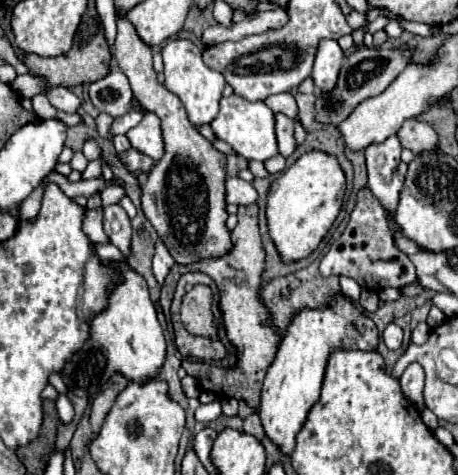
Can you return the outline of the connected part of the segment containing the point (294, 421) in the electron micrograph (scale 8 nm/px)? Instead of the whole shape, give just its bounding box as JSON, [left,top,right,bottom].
[258,296,378,456]

